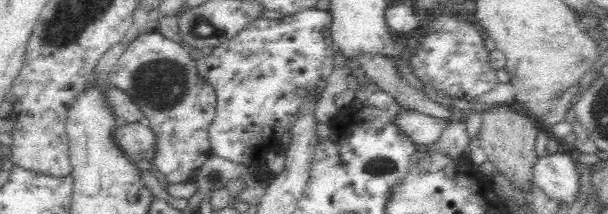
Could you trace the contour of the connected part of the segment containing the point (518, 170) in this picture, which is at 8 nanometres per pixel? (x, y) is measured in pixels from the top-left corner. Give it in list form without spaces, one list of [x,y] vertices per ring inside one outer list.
[[[509,105],[501,106],[500,109],[489,109],[487,113],[483,113],[483,126],[480,127],[479,139],[476,144],[487,155],[486,161],[493,163],[495,171],[509,179],[509,183],[513,185],[513,191],[517,191],[520,195],[531,193],[533,183],[536,183],[533,167],[539,159],[535,151],[538,133],[539,129],[537,129],[535,121],[518,115]]]

